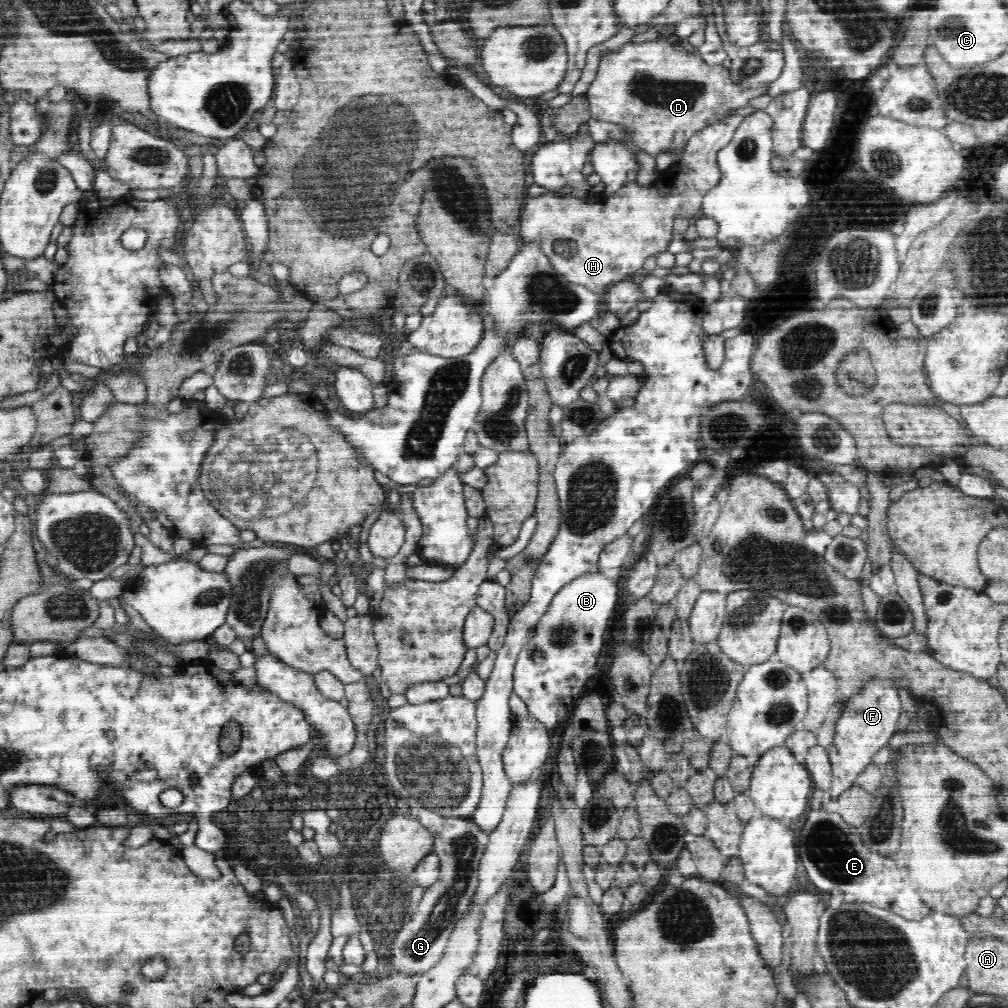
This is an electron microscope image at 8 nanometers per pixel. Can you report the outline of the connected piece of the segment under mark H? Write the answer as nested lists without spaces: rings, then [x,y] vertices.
[[[730,115],[716,124],[708,125],[696,132],[685,146],[680,159],[672,163],[668,170],[661,173],[650,186],[642,187],[636,180],[627,180],[612,196],[596,195],[596,200],[558,195],[548,192],[537,197],[525,198],[516,233],[523,242],[536,242],[539,249],[549,258],[554,270],[569,282],[588,288],[598,297],[598,312],[589,320],[590,324],[607,338],[620,328],[620,318],[603,309],[602,298],[608,295],[610,286],[629,279],[636,270],[643,268],[646,258],[664,252],[672,240],[674,218],[692,218],[702,208],[705,194],[718,186],[722,173],[717,163],[718,151],[732,140],[737,125],[744,117]]]

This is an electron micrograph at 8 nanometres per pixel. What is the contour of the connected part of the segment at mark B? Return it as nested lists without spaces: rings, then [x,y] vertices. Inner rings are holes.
[[[594,571],[582,573],[564,584],[560,592],[555,594],[547,611],[534,627],[534,636],[529,639],[519,652],[513,670],[513,692],[526,704],[530,717],[536,718],[547,729],[554,728],[556,722],[562,722],[570,715],[581,699],[580,694],[588,680],[588,670],[596,666],[596,661],[604,648],[604,634],[608,628],[608,620],[618,602],[618,586],[612,578]]]

